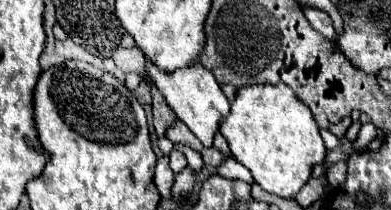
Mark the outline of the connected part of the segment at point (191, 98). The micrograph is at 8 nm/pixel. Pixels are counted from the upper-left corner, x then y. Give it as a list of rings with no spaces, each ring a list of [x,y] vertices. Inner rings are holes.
[[[146,64],[146,66],[150,76],[154,78],[156,88],[164,94],[166,102],[176,112],[176,116],[194,132],[194,136],[206,148],[210,148],[214,142],[214,134],[220,130],[222,118],[230,112],[230,102],[224,96],[222,88],[216,84],[216,78],[212,76],[212,72],[208,72],[202,64],[194,64],[192,68],[180,68],[172,72],[172,76],[164,76],[164,72],[156,72],[152,64]]]

